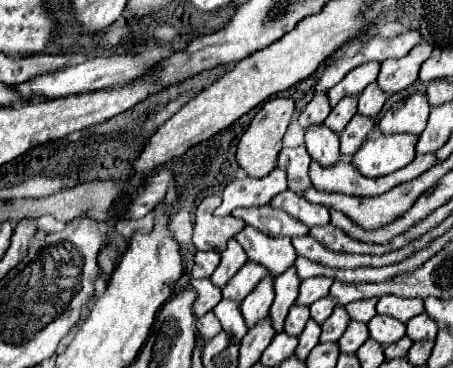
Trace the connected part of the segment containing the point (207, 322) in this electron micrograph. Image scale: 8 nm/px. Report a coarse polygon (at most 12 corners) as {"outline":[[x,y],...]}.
{"outline":[[210,311],[196,321],[198,333],[212,339],[222,331],[220,321]]}

